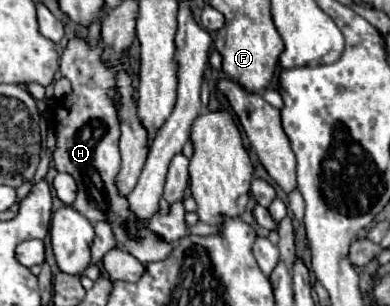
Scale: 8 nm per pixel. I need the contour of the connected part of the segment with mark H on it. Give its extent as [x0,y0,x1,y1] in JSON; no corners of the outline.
[53,39,175,265]

